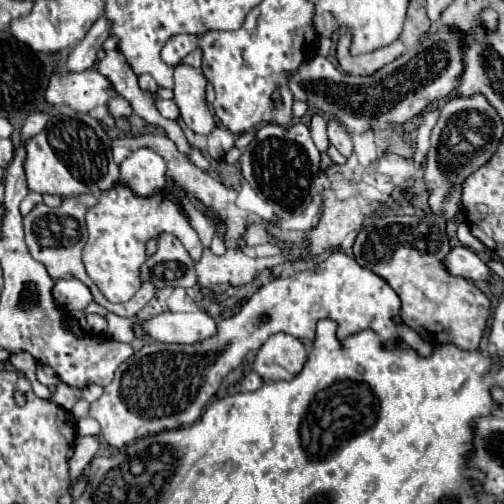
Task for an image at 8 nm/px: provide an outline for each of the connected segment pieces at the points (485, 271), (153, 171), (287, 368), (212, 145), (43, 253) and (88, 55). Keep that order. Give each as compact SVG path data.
M459 246L453 248L445 260L445 268L453 276L463 276L467 280L487 280L489 278L489 268L485 266L483 260L479 260L477 254L473 254L469 248Z
M149 148L135 150L123 164L119 184L131 186L139 196L151 196L165 188L165 160Z
M273 334L255 354L253 370L265 380L291 380L307 360L305 346L289 334Z
M215 126L207 136L207 152L215 160L221 160L233 148L233 144L235 144L235 134L231 134L223 126Z
M79 194L79 196L71 196L65 198L61 206L57 208L49 208L45 204L37 204L27 216L23 216L23 228L25 228L25 242L27 248L31 252L31 256L41 262L47 272L51 274L53 280L57 278L77 278L81 280L93 294L93 300L103 306L105 310L117 314L117 316L125 316L131 318L135 316L153 296L155 296L155 286L151 286L151 282L143 282L143 286L135 292L135 296L125 302L125 304L111 304L99 290L97 286L91 282L91 278L87 276L85 268L83 268L83 260L81 260L81 250L87 242L87 226L85 226L85 212L95 206L97 198L93 194Z
M101 16L91 26L87 36L71 50L71 54L67 58L67 70L83 72L87 68L93 68L93 64L97 60L97 52L101 50L103 42L109 38L109 32L111 32L111 22L107 22L107 18Z

